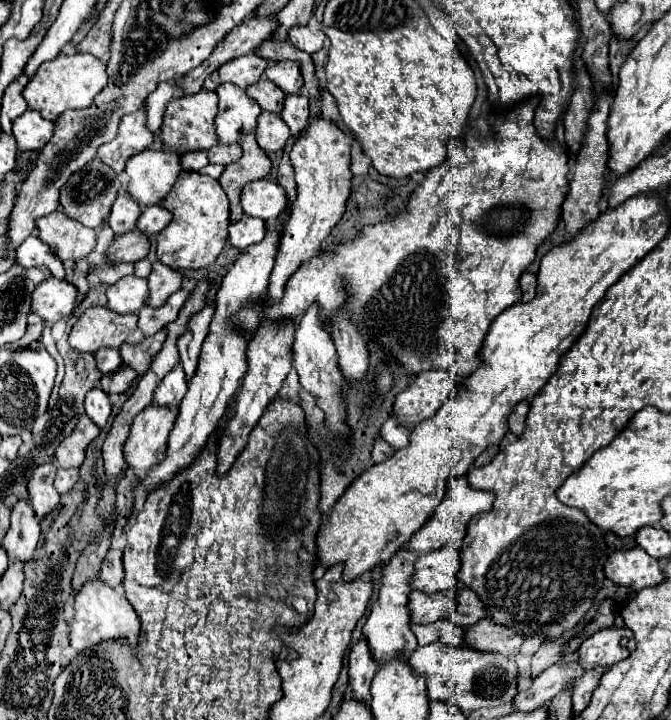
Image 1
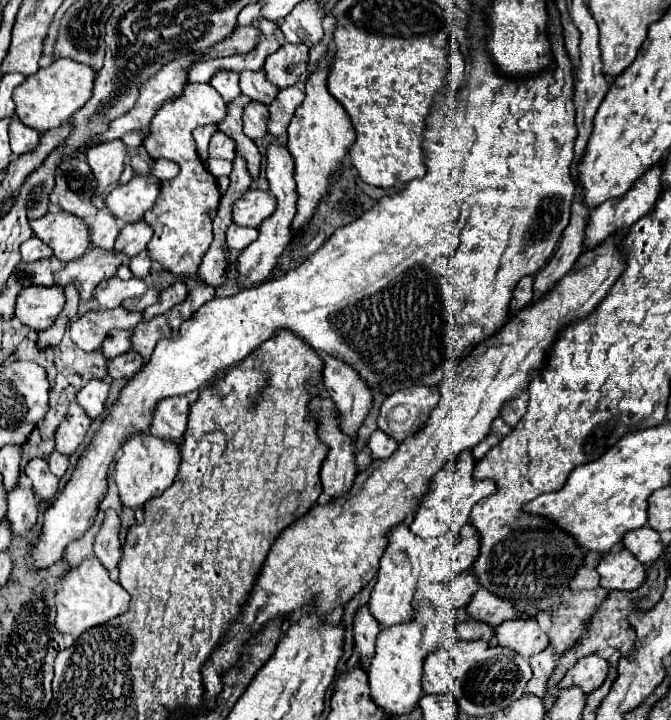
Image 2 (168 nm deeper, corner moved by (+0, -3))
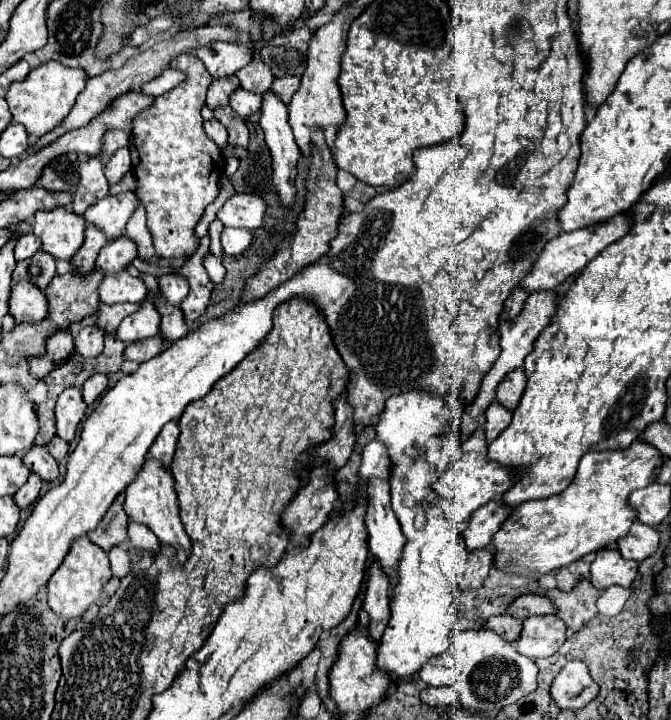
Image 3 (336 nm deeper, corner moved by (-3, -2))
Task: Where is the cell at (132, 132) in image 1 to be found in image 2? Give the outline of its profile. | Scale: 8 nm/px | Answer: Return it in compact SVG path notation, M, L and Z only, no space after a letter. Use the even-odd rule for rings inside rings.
M123 140L101 142L87 150L87 162L97 178L97 194L101 194L107 186L119 182L119 176L129 162L129 150Z

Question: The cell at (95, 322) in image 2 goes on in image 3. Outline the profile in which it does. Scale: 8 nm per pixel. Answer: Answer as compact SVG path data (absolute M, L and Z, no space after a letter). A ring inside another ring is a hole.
M96 325L84 327L78 333L74 345L76 345L76 353L78 355L82 355L84 359L94 359L94 357L98 357L102 353L102 347L104 347L104 331L98 329Z

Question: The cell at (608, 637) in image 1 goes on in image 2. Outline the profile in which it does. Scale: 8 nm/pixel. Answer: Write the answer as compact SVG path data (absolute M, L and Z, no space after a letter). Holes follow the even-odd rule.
M591 654L591 656L585 656L583 660L579 660L573 668L569 668L567 674L563 676L563 680L559 682L559 686L569 688L569 686L577 684L583 688L585 694L589 694L605 682L607 674L609 674L609 660L599 654Z

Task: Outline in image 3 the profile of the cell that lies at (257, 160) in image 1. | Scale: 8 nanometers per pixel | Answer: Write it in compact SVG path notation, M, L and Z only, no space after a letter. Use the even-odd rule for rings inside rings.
M230 75L226 79L214 79L208 87L208 97L206 97L206 105L210 109L218 107L218 105L228 105L228 97L234 89L238 89L238 79L236 75Z

